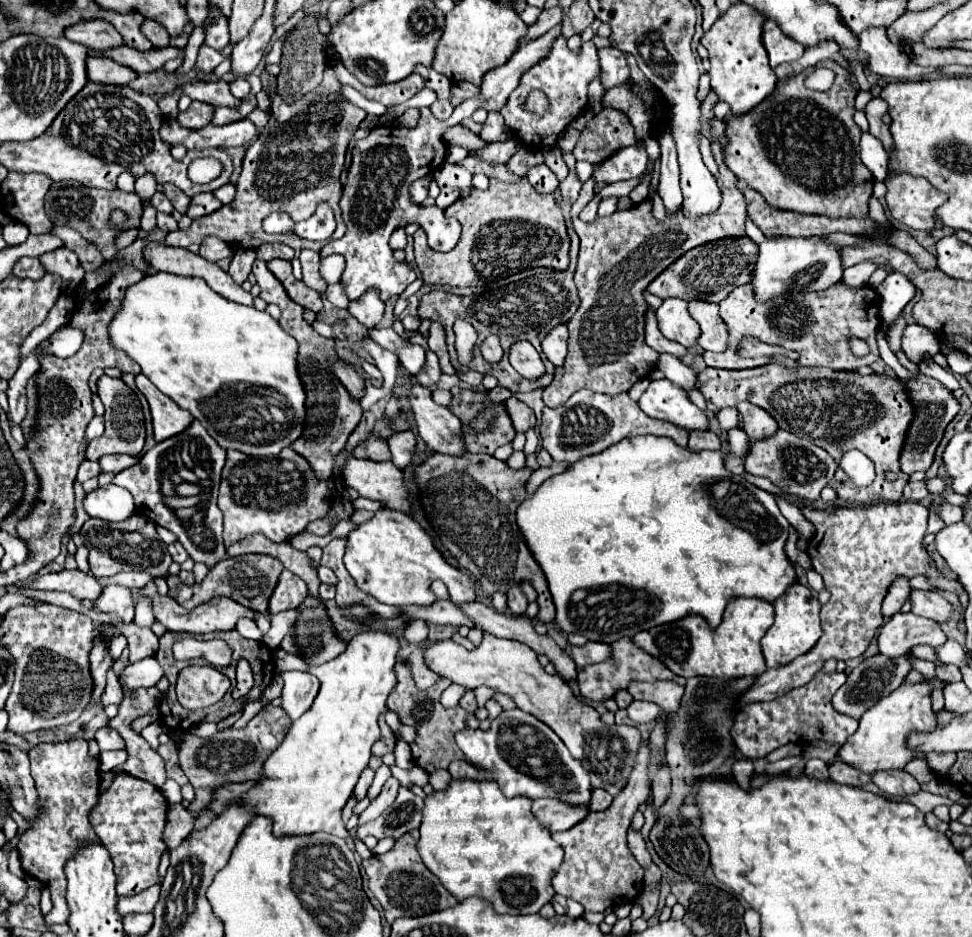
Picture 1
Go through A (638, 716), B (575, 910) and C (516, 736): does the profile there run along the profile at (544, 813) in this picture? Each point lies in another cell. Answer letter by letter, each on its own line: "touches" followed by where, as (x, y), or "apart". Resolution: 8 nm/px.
A: apart
B: apart
C: touches (561, 800)

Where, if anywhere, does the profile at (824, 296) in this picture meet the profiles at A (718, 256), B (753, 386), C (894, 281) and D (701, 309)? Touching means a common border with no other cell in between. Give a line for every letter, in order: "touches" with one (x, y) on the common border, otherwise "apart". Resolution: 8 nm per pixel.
A: touches (733, 289)
B: touches (736, 369)
C: touches (879, 306)
D: touches (727, 330)

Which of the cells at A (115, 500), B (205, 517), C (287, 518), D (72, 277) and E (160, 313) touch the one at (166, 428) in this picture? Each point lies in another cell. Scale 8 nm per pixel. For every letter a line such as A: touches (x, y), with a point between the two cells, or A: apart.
A: apart
B: touches (176, 434)
C: apart
D: apart
E: touches (167, 396)

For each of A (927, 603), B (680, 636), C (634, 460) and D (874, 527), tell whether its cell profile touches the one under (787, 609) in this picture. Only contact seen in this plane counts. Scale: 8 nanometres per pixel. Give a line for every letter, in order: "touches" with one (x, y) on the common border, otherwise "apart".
A: apart
B: touches (764, 634)
C: touches (785, 593)
D: touches (809, 649)

